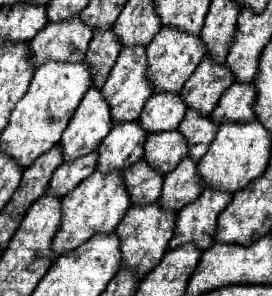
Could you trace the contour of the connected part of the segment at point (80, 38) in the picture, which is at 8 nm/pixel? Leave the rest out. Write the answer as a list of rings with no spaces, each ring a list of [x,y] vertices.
[[[78,16],[60,22],[48,22],[30,42],[34,64],[42,66],[46,60],[80,62],[86,56],[92,40],[92,26]]]

